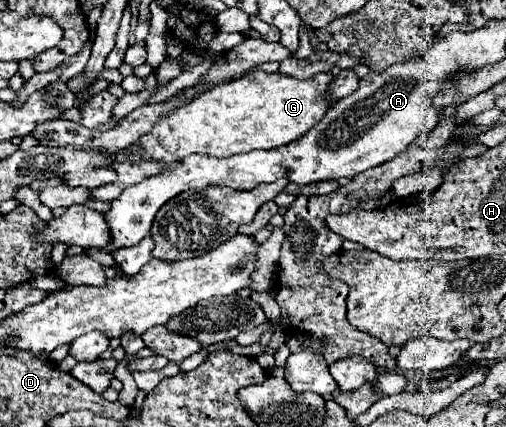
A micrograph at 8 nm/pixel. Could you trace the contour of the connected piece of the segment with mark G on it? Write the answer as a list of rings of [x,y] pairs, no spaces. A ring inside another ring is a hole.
[[[253,72],[249,76],[237,78],[229,84],[219,84],[207,92],[201,92],[197,100],[191,100],[189,104],[183,104],[181,108],[173,108],[173,112],[167,112],[153,124],[151,132],[141,136],[137,146],[141,148],[141,158],[143,160],[157,160],[163,164],[175,164],[183,160],[189,154],[205,154],[213,158],[227,158],[233,154],[241,152],[251,152],[257,148],[271,150],[277,146],[285,146],[297,138],[301,138],[311,126],[315,126],[327,108],[331,104],[325,102],[323,94],[329,86],[333,76],[327,74],[317,74],[309,80],[297,80],[291,76],[279,76],[279,74],[267,74],[267,72]]]

